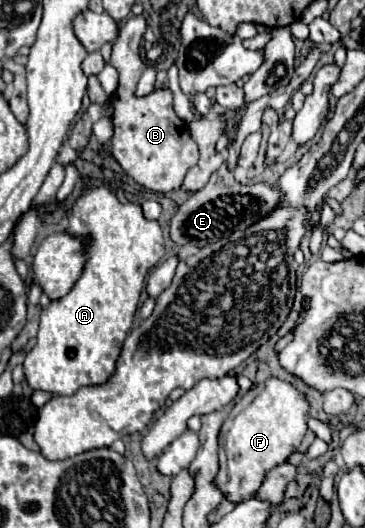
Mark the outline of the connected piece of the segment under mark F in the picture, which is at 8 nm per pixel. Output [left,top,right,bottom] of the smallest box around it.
[213,378,309,502]

